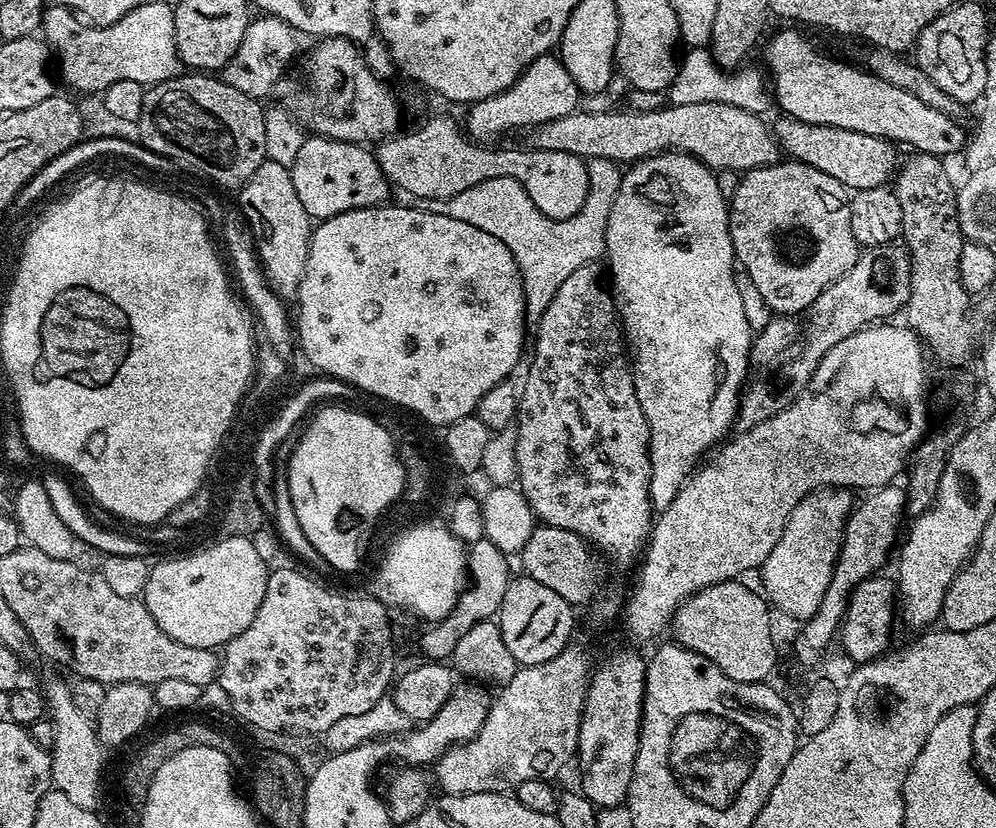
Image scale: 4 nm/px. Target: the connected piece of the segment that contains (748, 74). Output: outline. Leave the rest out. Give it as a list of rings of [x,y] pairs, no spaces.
[[[707,47],[691,48],[687,51],[688,58],[679,63],[676,69],[674,82],[668,89],[666,96],[673,104],[701,104],[714,101],[716,103],[738,106],[747,112],[756,115],[765,115],[774,100],[771,96],[765,75],[763,76],[754,68],[739,67],[730,73],[726,73],[716,64],[711,51]]]

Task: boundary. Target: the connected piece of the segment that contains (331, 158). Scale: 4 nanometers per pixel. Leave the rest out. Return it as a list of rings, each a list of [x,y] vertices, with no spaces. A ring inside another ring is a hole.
[[[309,135],[302,142],[302,150],[298,150],[298,158],[290,171],[294,190],[302,206],[306,206],[306,214],[316,222],[328,220],[346,210],[375,208],[389,199],[390,183],[379,168],[376,153],[362,144]]]

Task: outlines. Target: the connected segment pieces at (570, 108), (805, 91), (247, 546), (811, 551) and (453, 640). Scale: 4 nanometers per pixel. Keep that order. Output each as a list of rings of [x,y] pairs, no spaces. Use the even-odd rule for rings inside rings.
[[[552,54],[540,56],[505,92],[499,92],[485,100],[477,100],[467,109],[466,132],[474,141],[496,142],[499,136],[504,136],[507,132],[516,132],[519,128],[535,130],[541,124],[568,116],[577,111],[581,99],[580,89],[570,78],[561,60]]]
[[[788,26],[768,44],[764,60],[768,63],[774,100],[785,117],[810,122],[818,126],[834,126],[842,130],[858,130],[862,134],[881,136],[897,145],[909,144],[909,149],[943,157],[965,147],[964,128],[959,119],[942,114],[914,98],[906,90],[898,90],[881,76],[873,76],[863,67],[843,64],[824,52],[819,52],[795,27]]]
[[[230,535],[221,539],[217,544],[200,548],[189,556],[176,556],[173,560],[162,561],[161,564],[153,563],[148,573],[146,590],[142,597],[144,605],[164,633],[182,642],[186,648],[216,650],[242,634],[242,630],[246,630],[246,626],[254,622],[254,614],[258,614],[258,606],[262,606],[262,598],[266,594],[269,568],[259,557],[251,539]]]
[[[823,488],[801,499],[788,516],[774,550],[760,567],[762,590],[768,602],[782,613],[798,619],[798,622],[809,620],[817,612],[826,587],[830,584],[839,556],[845,519],[854,504],[851,496],[847,489]]]
[[[481,539],[474,541],[467,549],[467,571],[470,579],[467,587],[461,594],[457,604],[450,610],[447,617],[433,623],[426,632],[420,636],[421,657],[427,658],[432,662],[444,662],[451,657],[454,646],[458,646],[458,638],[483,620],[493,619],[499,613],[502,606],[502,598],[506,598],[506,586],[510,579],[508,573],[509,557],[498,546],[494,546],[490,541]]]

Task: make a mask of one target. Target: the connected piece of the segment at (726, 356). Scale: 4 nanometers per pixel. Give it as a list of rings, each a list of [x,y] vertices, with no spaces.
[[[675,150],[661,152],[658,156],[645,156],[644,159],[635,161],[629,168],[632,169],[625,176],[619,177],[620,188],[616,191],[616,201],[610,210],[604,246],[606,260],[612,263],[613,285],[611,284],[611,287],[614,289],[614,299],[618,305],[622,331],[626,337],[627,347],[630,349],[630,363],[632,374],[636,377],[638,402],[642,406],[642,414],[648,423],[648,439],[650,441],[648,457],[652,467],[650,498],[653,509],[657,513],[661,513],[666,510],[666,506],[670,506],[670,502],[674,502],[674,498],[680,493],[681,488],[688,483],[693,475],[694,469],[705,459],[704,452],[711,453],[733,431],[740,406],[740,397],[745,391],[746,381],[749,379],[749,377],[747,378],[748,370],[750,371],[749,352],[753,342],[754,328],[748,325],[748,312],[744,309],[744,300],[740,297],[739,286],[736,285],[738,265],[728,229],[730,204],[722,194],[722,190],[718,190],[716,172],[706,167],[701,160],[695,160],[694,157],[689,156],[687,152]]]

